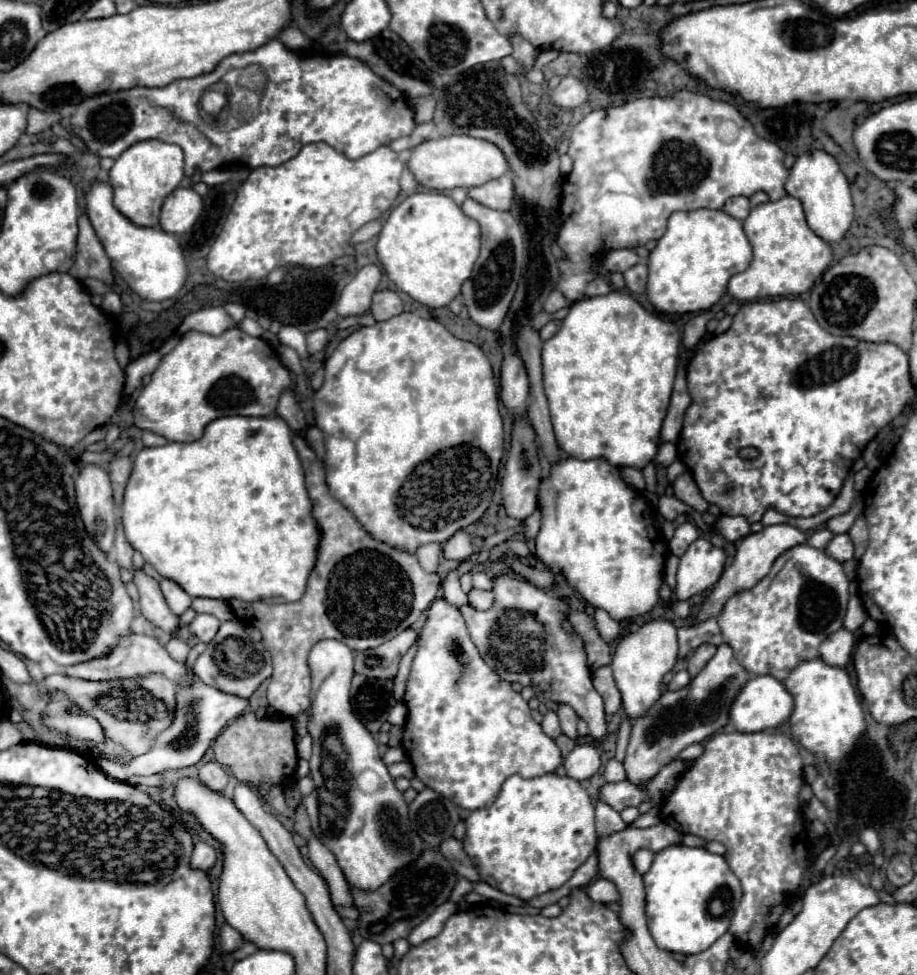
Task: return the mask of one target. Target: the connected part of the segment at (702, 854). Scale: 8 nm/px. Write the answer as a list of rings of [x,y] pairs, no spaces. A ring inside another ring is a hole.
[[[673,845],[655,855],[651,869],[643,875],[645,881],[645,915],[649,921],[649,931],[655,943],[669,953],[695,955],[711,947],[727,929],[733,919],[735,907],[741,901],[741,883],[729,869],[721,855],[713,855],[701,847]]]

